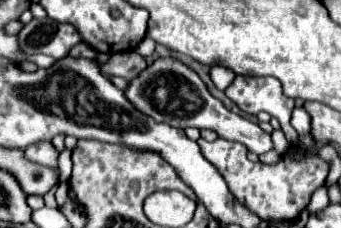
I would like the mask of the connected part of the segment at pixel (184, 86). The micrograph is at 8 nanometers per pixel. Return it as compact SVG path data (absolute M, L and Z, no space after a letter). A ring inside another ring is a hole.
M158 58L138 78L130 80L130 86L124 94L140 112L152 116L156 122L166 122L182 130L188 126L194 126L198 130L210 128L216 130L220 138L242 142L250 152L256 154L266 154L274 148L270 134L266 134L258 124L226 110L224 104L208 92L206 84L198 78L198 74L174 58Z

